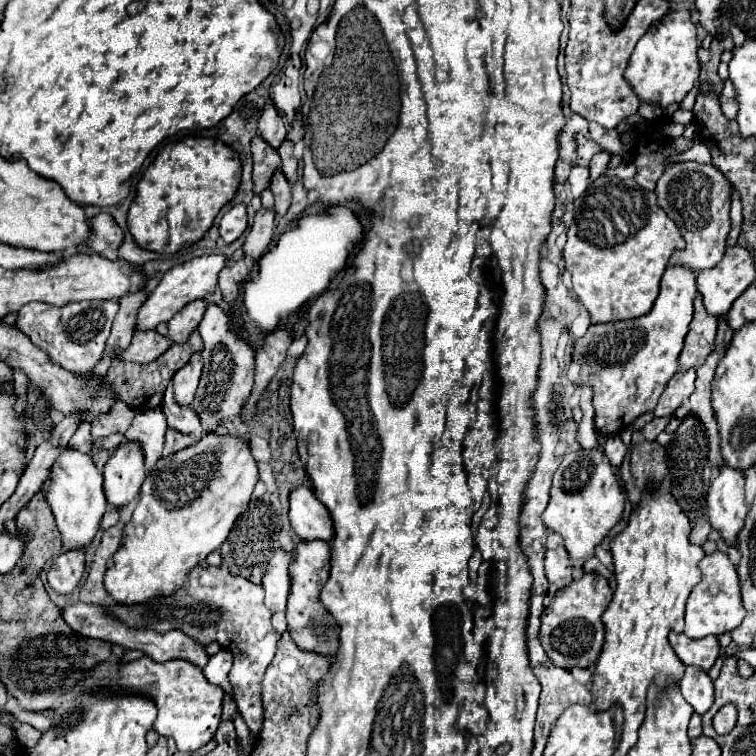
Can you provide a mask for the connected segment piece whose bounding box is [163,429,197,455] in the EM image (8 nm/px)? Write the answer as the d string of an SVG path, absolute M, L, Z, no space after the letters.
M167 429L163 455L171 455L173 451L181 451L183 447L189 447L189 443L195 443L195 441L197 441L195 435L181 435L175 429Z

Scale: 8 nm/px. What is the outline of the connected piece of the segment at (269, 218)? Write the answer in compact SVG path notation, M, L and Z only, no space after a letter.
M261 207L255 213L255 221L253 221L251 231L247 235L247 241L243 245L245 255L259 259L267 251L267 247L273 239L273 233L275 233L275 211Z

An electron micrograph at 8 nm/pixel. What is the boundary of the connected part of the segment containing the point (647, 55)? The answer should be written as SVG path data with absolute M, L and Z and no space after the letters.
M671 11L671 15L665 15L661 23L653 23L653 27L639 39L625 69L625 81L633 87L641 101L655 105L661 103L663 109L673 103L681 103L699 81L701 67L697 59L697 49L697 31L689 19L689 11Z

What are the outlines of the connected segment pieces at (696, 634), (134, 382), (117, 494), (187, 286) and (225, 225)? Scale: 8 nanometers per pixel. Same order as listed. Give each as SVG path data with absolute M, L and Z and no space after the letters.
M715 551L701 559L701 581L693 587L689 599L687 599L687 611L685 611L685 635L691 635L693 639L701 639L707 635L721 635L733 631L745 617L745 607L741 603L739 593L739 577L735 571L735 565L729 561L729 557L721 551Z
M197 331L191 333L189 341L187 343L173 343L159 359L147 363L147 365L139 365L139 363L121 363L121 359L115 359L109 373L105 375L105 383L107 387L117 395L121 397L131 409L135 411L149 411L149 409L159 409L161 403L163 403L163 395L165 395L165 389L167 389L167 383L169 379L175 375L175 371L179 371L195 351L201 351L203 343L201 343L201 337Z
M123 441L103 467L105 497L115 507L125 507L139 493L145 479L145 455L139 443Z
M201 255L191 261L185 261L181 265L171 267L159 285L149 293L147 301L139 307L137 313L137 325L135 329L145 331L145 329L155 329L159 323L167 323L183 305L187 305L193 299L205 299L207 293L211 295L217 287L217 275L225 267L225 257L223 255Z
M243 203L231 207L219 223L219 235L225 243L233 243L245 229L247 229L247 211Z

